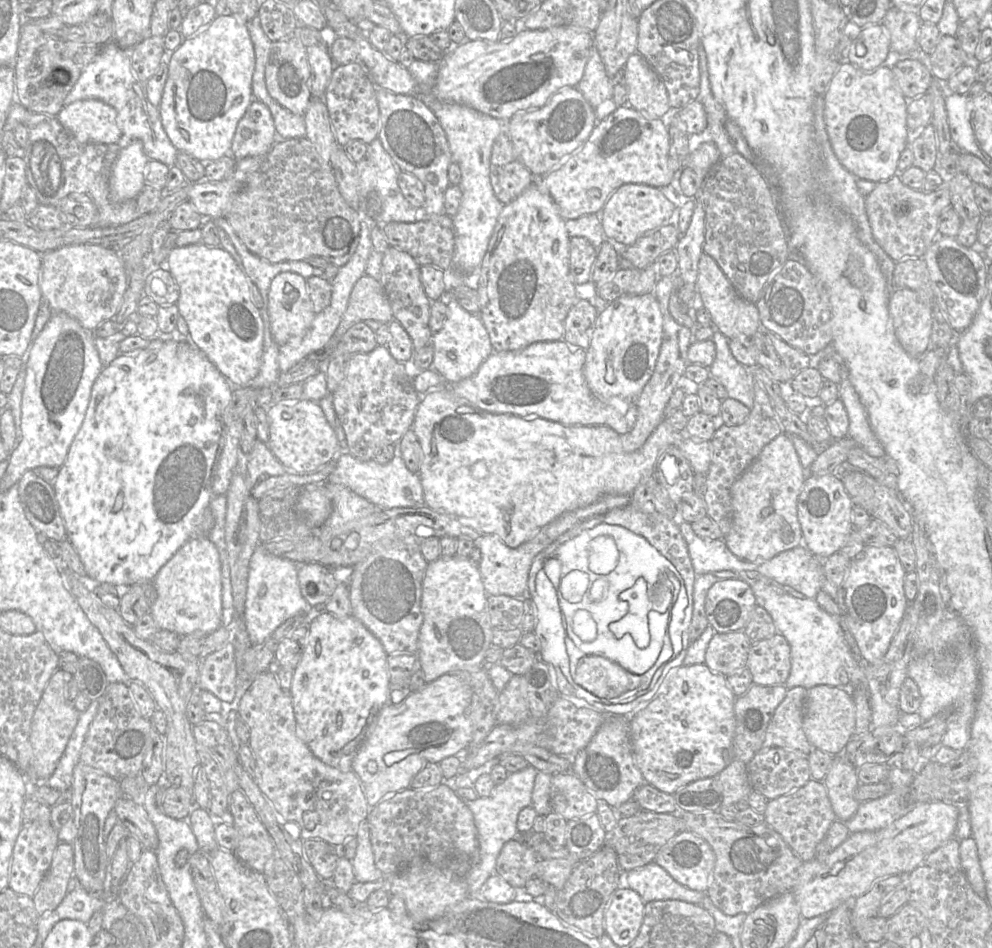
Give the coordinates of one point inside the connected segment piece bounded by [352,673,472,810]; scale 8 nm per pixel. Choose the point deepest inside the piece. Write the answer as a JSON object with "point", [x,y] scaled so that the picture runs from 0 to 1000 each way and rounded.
{"point":[435,764]}

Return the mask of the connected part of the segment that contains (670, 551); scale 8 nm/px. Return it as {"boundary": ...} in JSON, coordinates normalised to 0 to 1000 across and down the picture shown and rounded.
{"boundary":[[[635,532],[627,536],[620,536],[614,539],[613,541],[595,546],[591,550],[588,550],[575,559],[564,565],[555,576],[559,577],[564,574],[568,574],[581,565],[583,565],[589,559],[596,558],[604,553],[611,552],[616,554],[627,555],[636,561],[648,565],[652,571],[660,577],[670,589],[672,589],[680,600],[685,605],[689,617],[692,622],[692,628],[695,636],[695,632],[699,632],[699,617],[702,610],[702,605],[699,601],[697,590],[694,583],[692,572],[686,563],[684,558],[684,549],[677,549],[672,544],[665,541],[649,541],[641,538]]]}

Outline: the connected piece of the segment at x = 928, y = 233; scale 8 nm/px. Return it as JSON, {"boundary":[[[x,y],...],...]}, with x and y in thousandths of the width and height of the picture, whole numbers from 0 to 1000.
{"boundary":[[[902,185],[893,191],[884,193],[883,198],[872,209],[873,225],[880,250],[891,266],[902,276],[911,272],[930,271],[936,259],[947,249],[947,229],[950,224],[959,217],[959,205],[956,189],[943,201],[931,203],[919,199]]]}

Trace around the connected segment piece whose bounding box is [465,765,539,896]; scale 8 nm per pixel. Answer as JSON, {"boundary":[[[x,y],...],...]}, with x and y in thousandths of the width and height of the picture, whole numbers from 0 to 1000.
{"boundary":[[[533,807],[522,814],[513,815],[507,826],[496,832],[493,840],[469,845],[477,859],[483,888],[481,906],[475,911],[470,922],[473,945],[482,944],[488,930],[499,921],[500,906],[509,889],[523,883],[522,860],[527,852],[535,850],[536,835],[542,814],[539,809]]]}

